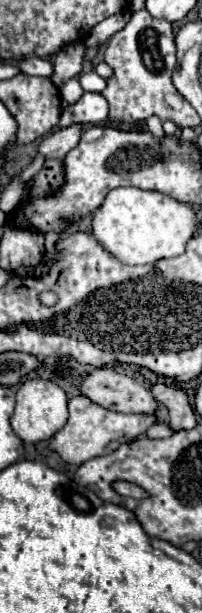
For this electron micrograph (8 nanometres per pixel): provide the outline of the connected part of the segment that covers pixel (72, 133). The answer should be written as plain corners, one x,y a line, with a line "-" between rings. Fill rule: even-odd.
70,125
66,129
58,129
36,145
36,153
42,155
44,159
62,159
70,149
76,147
80,135
82,135
82,125

